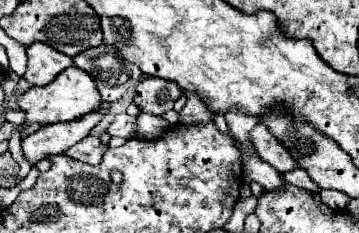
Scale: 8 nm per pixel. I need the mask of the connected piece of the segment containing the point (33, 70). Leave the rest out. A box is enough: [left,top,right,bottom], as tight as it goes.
[24,42,72,86]

